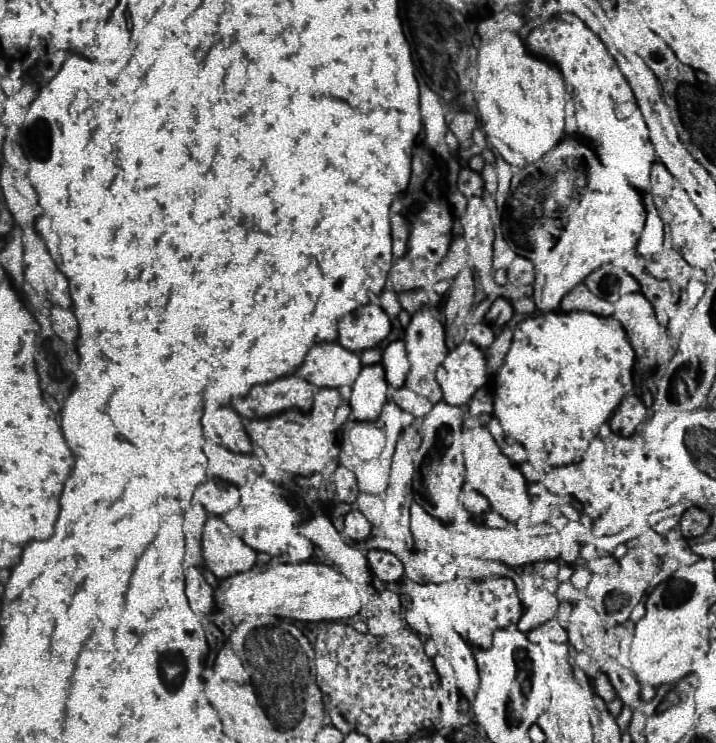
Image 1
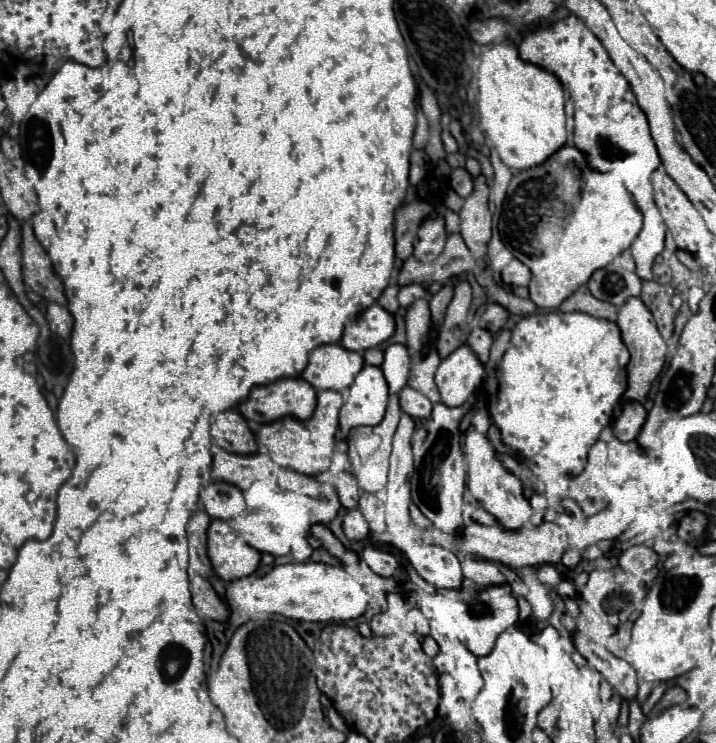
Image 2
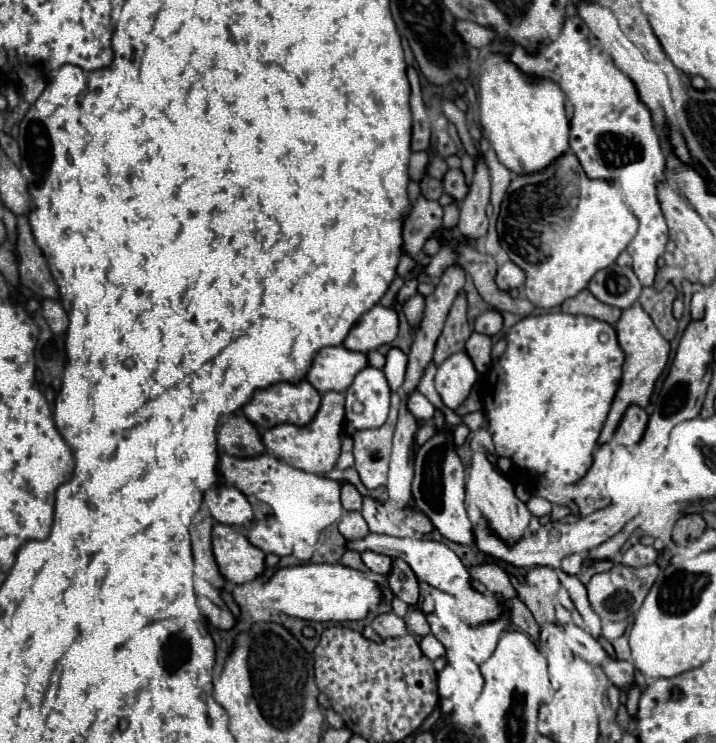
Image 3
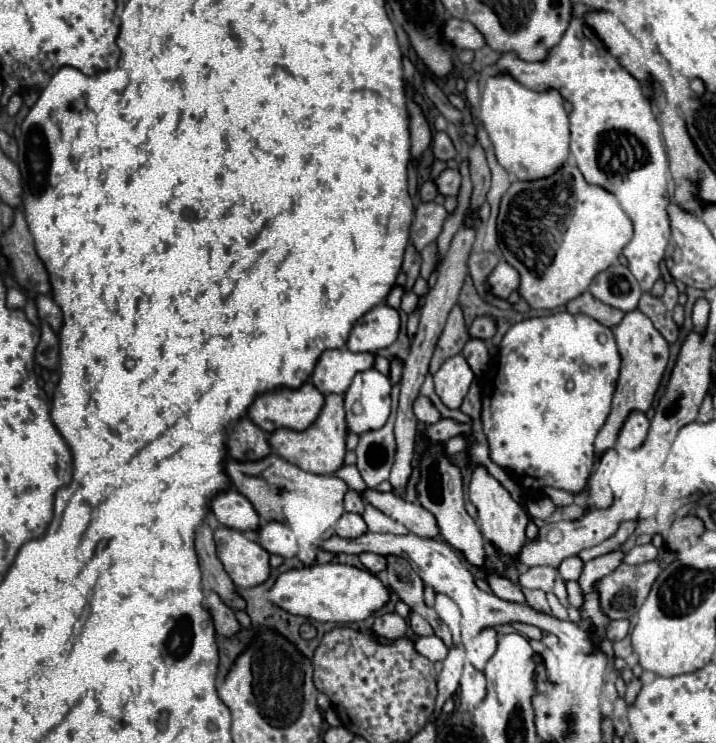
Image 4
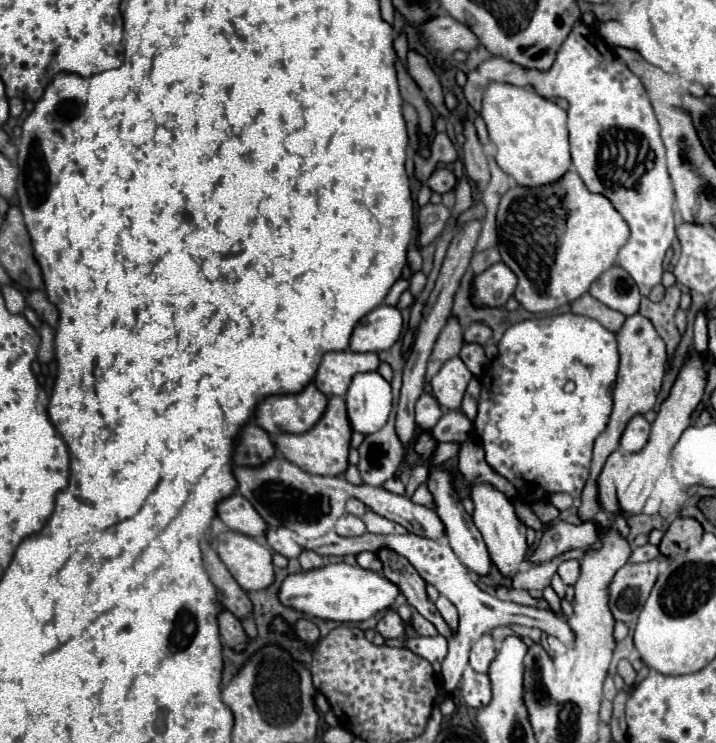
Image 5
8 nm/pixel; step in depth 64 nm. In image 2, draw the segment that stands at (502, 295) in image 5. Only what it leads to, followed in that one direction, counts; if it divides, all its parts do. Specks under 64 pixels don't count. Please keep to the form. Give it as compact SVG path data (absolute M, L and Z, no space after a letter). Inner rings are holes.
M512 260L504 270L502 270L502 280L508 286L526 286L530 282L530 270L528 266L520 264L520 260Z

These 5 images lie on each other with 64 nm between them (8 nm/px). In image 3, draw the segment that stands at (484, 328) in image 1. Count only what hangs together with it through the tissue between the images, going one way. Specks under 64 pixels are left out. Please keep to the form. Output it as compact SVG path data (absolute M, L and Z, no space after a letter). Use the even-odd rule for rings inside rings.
M472 332L472 336L466 342L466 352L472 358L478 372L486 372L490 368L490 348L492 340L488 336L480 336L480 332Z

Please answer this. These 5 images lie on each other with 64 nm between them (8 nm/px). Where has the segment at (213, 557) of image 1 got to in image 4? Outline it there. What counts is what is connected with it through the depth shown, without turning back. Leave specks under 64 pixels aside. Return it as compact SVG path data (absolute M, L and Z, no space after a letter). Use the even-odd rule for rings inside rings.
M218 528L214 532L214 540L218 560L222 562L236 588L262 584L270 576L270 554L258 542L232 528Z

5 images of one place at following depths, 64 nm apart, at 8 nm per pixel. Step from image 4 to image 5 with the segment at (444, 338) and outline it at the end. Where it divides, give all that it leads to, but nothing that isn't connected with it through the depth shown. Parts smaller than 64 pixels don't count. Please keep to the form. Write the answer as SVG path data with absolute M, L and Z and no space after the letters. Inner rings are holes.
M450 316L448 318L448 324L444 326L444 330L440 332L438 340L436 340L436 346L434 346L434 352L430 356L430 362L428 362L428 372L426 372L426 380L434 378L434 374L442 368L442 364L454 356L458 356L460 348L464 346L464 330L458 322L456 316Z

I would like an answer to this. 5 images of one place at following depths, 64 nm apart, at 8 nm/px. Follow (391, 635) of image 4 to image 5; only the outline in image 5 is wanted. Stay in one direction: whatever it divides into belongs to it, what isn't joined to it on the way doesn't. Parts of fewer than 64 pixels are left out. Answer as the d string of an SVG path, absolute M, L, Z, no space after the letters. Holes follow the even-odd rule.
M390 610L390 612L386 612L384 618L378 620L376 632L378 632L380 636L384 636L384 638L402 638L404 632L406 632L406 624L404 624L404 620L398 616L396 610Z

